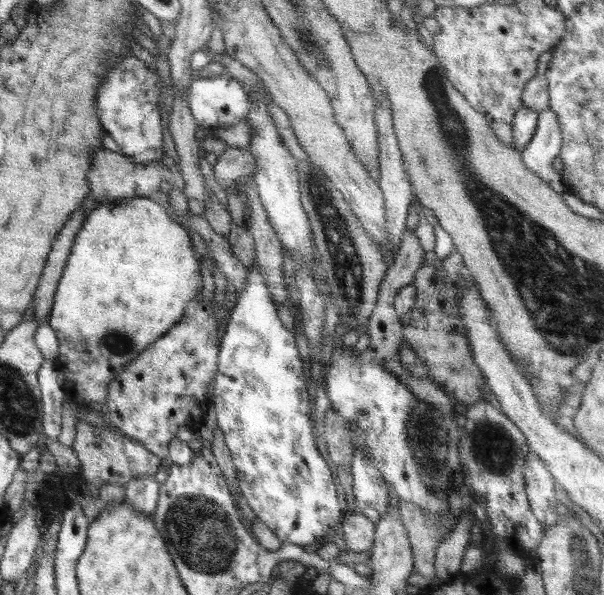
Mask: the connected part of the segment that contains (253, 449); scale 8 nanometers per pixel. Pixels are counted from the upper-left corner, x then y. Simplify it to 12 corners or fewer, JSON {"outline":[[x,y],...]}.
{"outline":[[252,262],[221,339],[217,426],[282,543],[342,522],[295,332]]}

